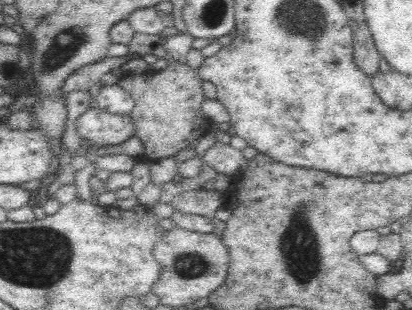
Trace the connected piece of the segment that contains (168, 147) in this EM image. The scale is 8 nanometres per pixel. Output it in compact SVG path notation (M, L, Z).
M171 60L169 66L161 72L145 72L145 74L125 74L117 80L117 86L127 90L135 98L135 110L131 122L135 126L133 136L141 140L143 156L139 160L153 162L159 158L177 156L185 150L191 150L191 144L211 132L209 118L203 116L203 102L207 96L203 94L203 78L199 70L179 64Z

